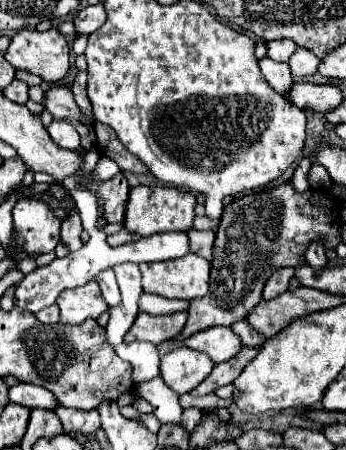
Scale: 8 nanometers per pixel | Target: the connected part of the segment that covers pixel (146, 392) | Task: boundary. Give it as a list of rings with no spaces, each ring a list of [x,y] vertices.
[[[155,377],[147,383],[141,383],[137,387],[139,395],[151,403],[155,417],[159,419],[161,425],[181,425],[181,405],[179,405],[179,395],[171,391],[161,377]]]

